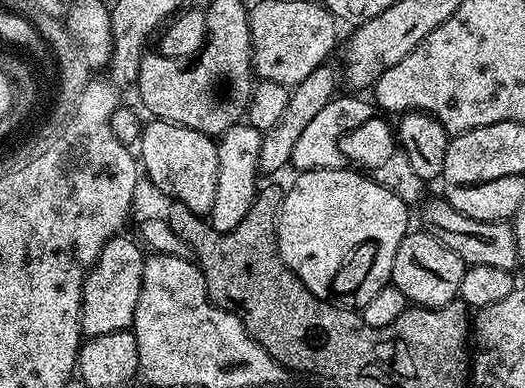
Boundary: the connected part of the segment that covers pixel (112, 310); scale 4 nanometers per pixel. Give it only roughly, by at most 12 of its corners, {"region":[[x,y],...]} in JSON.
{"region":[[111,238],[83,281],[83,333],[131,330],[140,243]]}

